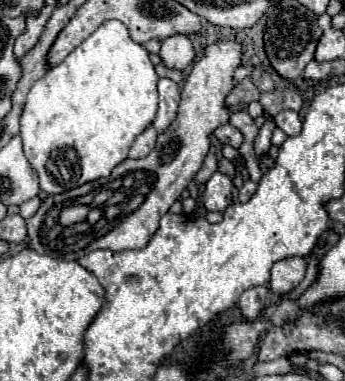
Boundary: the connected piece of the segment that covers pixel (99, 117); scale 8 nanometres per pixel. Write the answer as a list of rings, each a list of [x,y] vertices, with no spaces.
[[[118,20],[104,22],[76,50],[72,50],[58,66],[50,68],[28,92],[20,118],[20,138],[30,166],[40,178],[40,188],[52,196],[86,182],[110,176],[112,168],[126,160],[136,136],[152,124],[158,108],[156,92],[158,74],[148,52],[130,40],[128,30]]]

